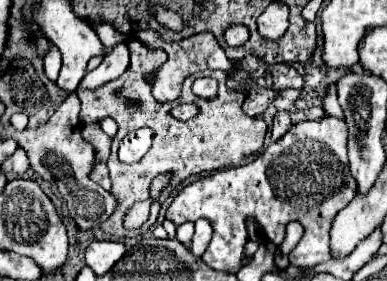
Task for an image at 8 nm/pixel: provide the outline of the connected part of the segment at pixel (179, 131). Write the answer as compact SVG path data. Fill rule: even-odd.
M139 42L139 46L135 46L135 48L131 48L131 64L129 64L129 68L117 78L117 80L111 80L109 84L103 84L101 88L95 88L95 90L83 90L83 88L79 88L79 92L77 92L77 96L79 96L79 100L81 100L81 122L83 124L89 124L89 122L99 122L101 118L105 118L105 116L111 116L115 122L117 122L117 126L119 126L119 130L117 130L117 136L113 138L113 146L111 146L111 156L109 156L109 172L111 172L111 182L113 182L113 190L111 190L111 194L117 198L117 202L119 202L119 206L117 206L117 210L115 210L115 214L109 218L109 220L105 220L103 224L101 224L101 228L107 232L107 234L113 234L113 236L117 236L117 238L133 238L133 236L139 236L139 234L143 234L143 232L147 232L153 224L155 224L155 220L157 220L157 216L159 216L159 210L161 210L161 204L171 196L171 192L183 182L183 180L187 180L189 176L193 176L193 174L201 174L201 172L213 172L213 170L219 170L219 168L229 168L229 166L237 166L243 158L247 158L247 156L251 156L251 154L257 154L261 148L263 148L263 140L265 140L265 134L267 134L267 124L265 124L265 120L263 118L251 118L251 116L247 116L243 110L241 110L241 102L243 102L243 96L239 94L239 92L233 92L233 90L229 90L229 88L225 88L225 80L221 80L219 82L219 88L217 88L217 96L213 98L213 100L207 100L207 98L199 98L197 94L193 94L193 90L191 90L191 86L189 86L189 80L193 80L193 82L201 77L211 77L211 76L199 76L199 74L217 74L217 70L210 70L210 69L205 69L204 71L197 72L189 77L187 77L182 86L182 91L181 91L181 98L179 100L171 101L171 102L165 102L165 104L161 104L161 102L157 102L153 96L151 96L151 86L143 80L145 78L145 74L147 72L155 72L163 62L167 60L167 54L164 50L153 50L153 48L147 48L145 44L141 44ZM179 104L197 104L197 106L201 106L201 114L197 116L197 118L193 118L193 120L189 120L189 122L181 122L181 120L175 120L171 114L169 114L169 110L171 108L174 108L174 105L179 105ZM143 126L147 126L147 128L153 128L153 132L155 132L155 136L153 136L153 144L151 144L151 148L149 148L149 152L139 160L139 162L135 162L135 164L123 164L121 160L118 158L118 148L119 148L119 142L125 138L125 134L129 134L129 132L133 132L133 130L137 130L137 128L143 128ZM173 170L173 178L171 178L171 184L163 190L163 194L151 204L151 216L149 216L149 220L141 226L141 228L137 228L137 230L127 230L125 226L123 226L123 218L125 218L125 212L127 212L127 208L131 208L135 202L139 202L139 200L147 200L149 198L149 184L151 184L151 180L155 178L155 176L159 176L159 174L163 174L163 172L171 172Z

